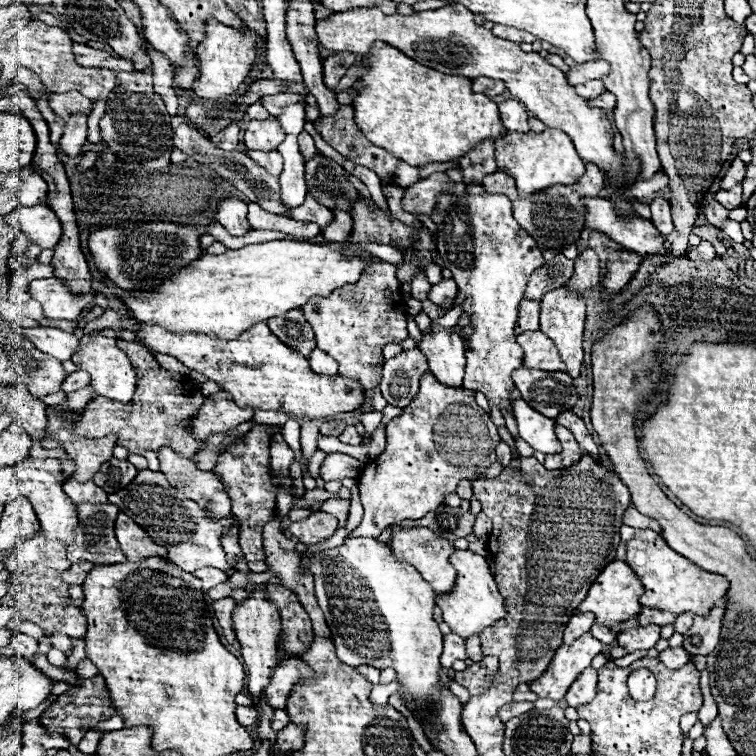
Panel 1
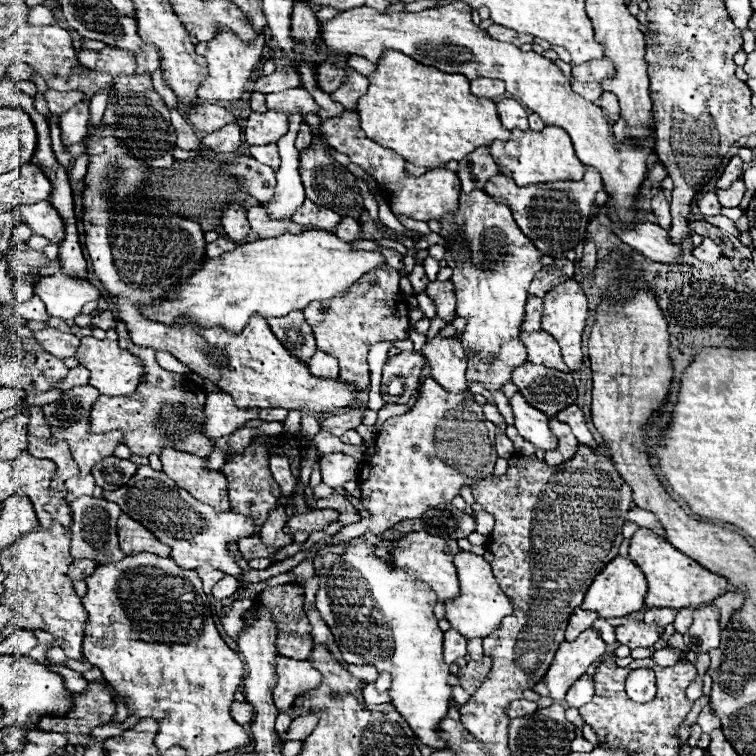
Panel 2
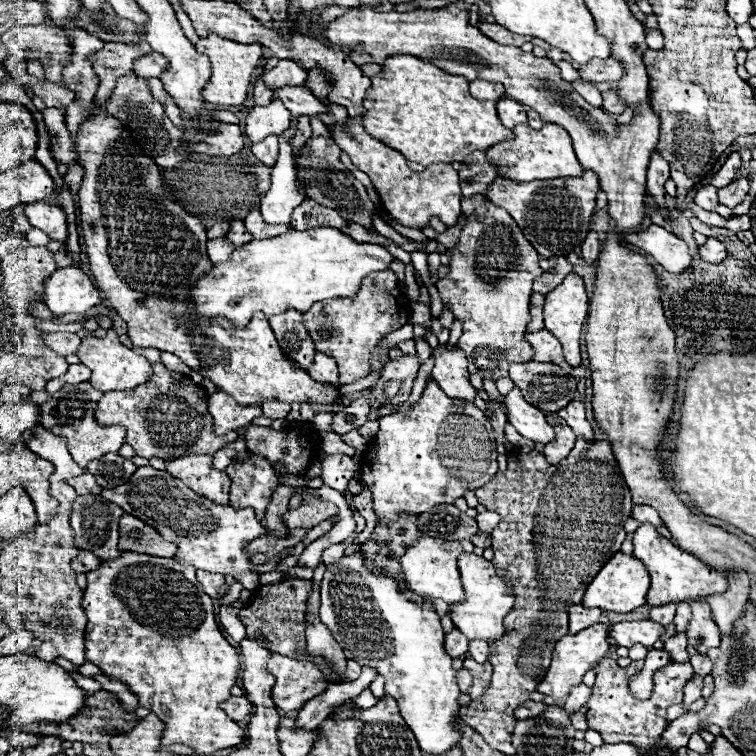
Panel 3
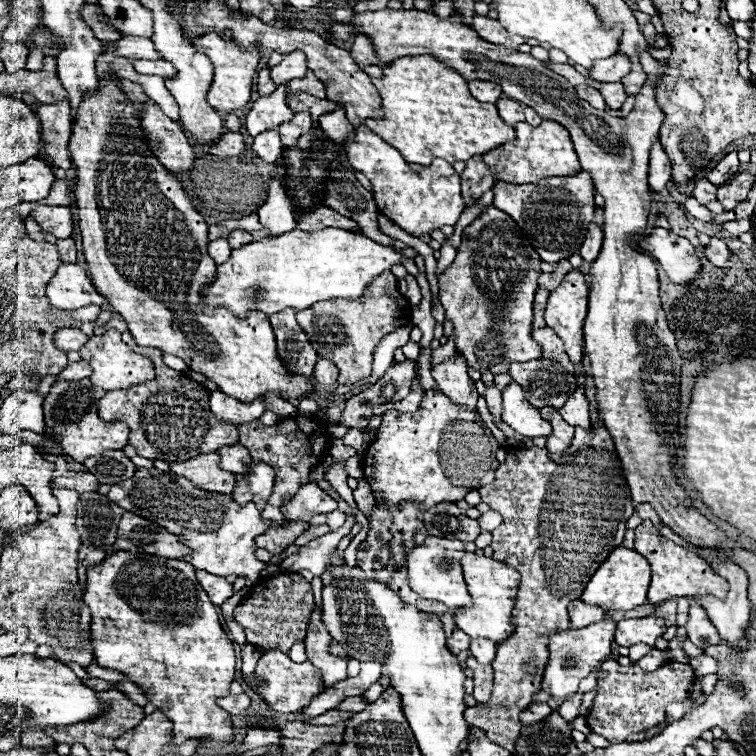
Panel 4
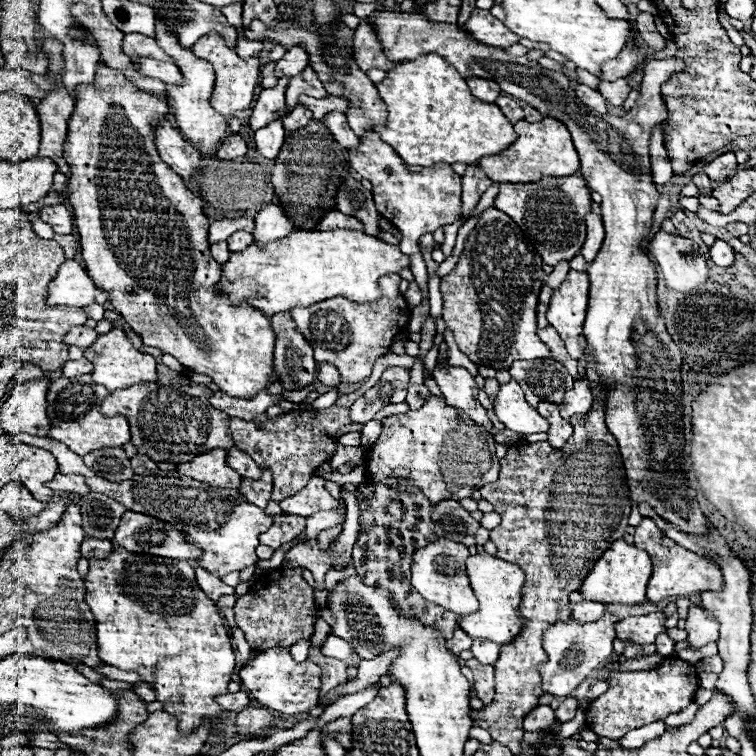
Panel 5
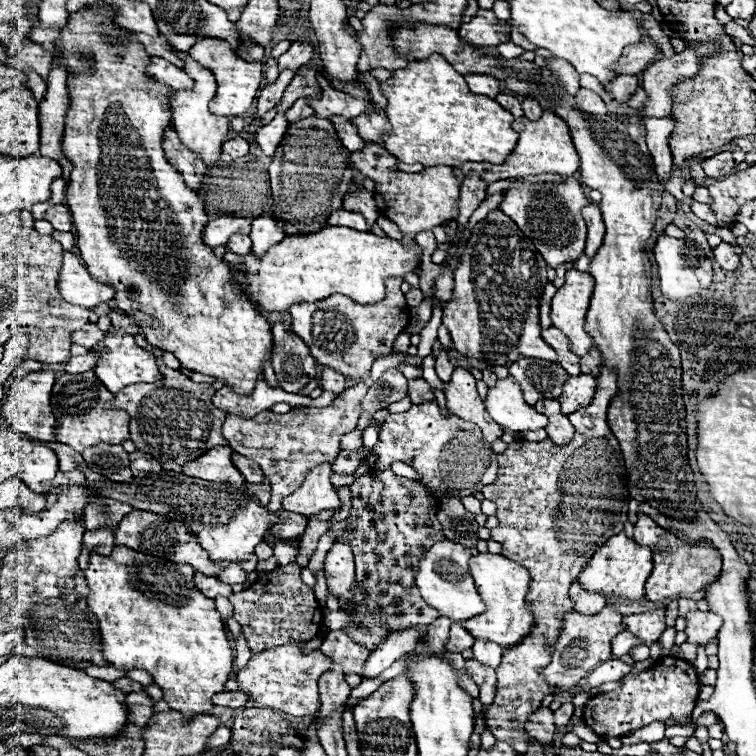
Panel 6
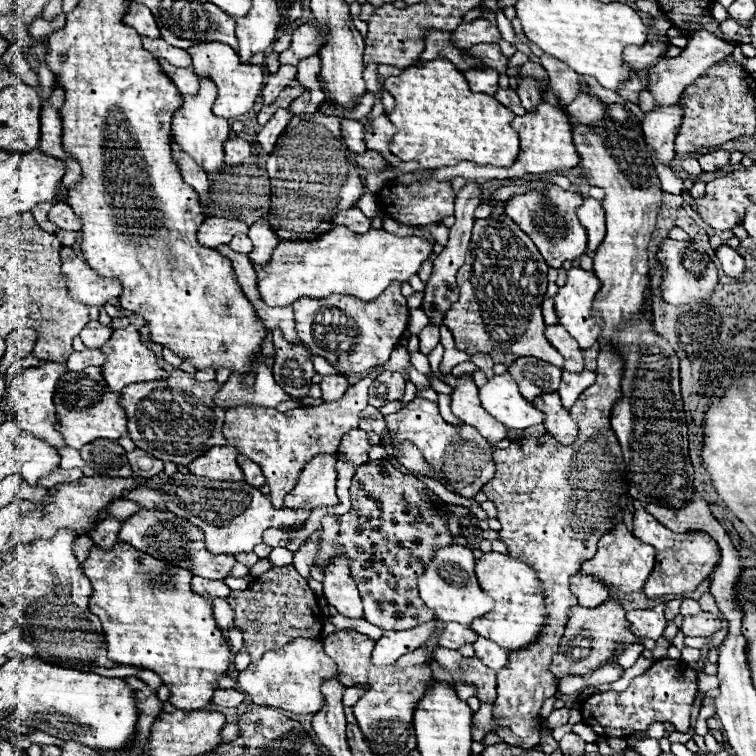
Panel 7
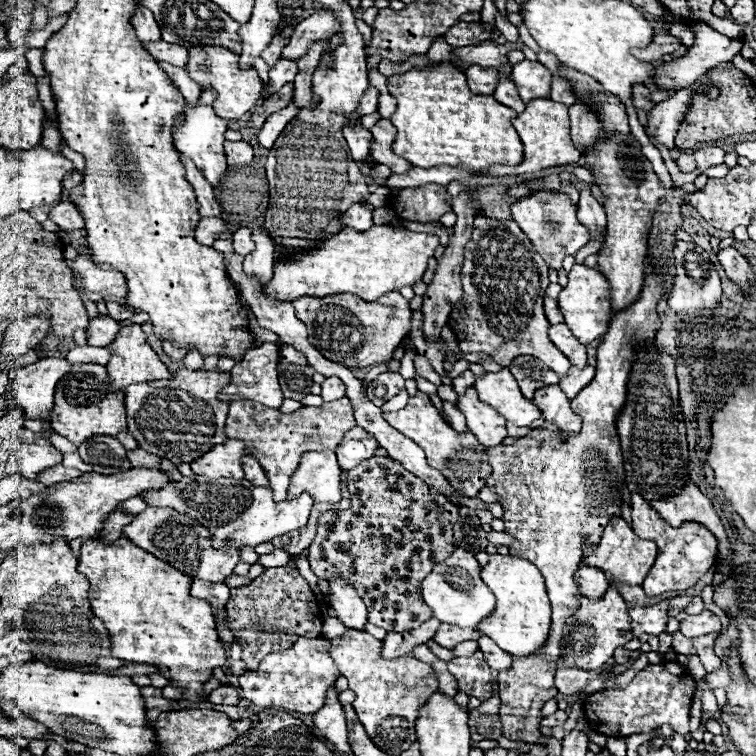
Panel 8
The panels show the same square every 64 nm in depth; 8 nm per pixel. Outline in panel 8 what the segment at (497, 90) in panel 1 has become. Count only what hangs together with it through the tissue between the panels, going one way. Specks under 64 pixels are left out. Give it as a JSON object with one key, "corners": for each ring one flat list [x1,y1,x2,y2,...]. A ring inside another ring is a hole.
{"corners":[[472,64,464,70,468,78,468,86,474,94,492,94,498,84,498,70,496,68,484,68,478,64]]}

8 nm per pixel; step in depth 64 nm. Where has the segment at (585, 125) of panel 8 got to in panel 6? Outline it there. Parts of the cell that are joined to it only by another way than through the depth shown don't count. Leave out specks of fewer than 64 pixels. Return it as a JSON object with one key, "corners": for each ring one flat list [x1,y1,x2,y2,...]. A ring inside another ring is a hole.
{"corners":[[580,88,580,90,578,90,578,94,576,94,576,106,578,106,582,112,586,112,586,114,596,114,596,116,608,114,606,104,602,102,602,98,600,98,596,92,588,90,588,88]]}

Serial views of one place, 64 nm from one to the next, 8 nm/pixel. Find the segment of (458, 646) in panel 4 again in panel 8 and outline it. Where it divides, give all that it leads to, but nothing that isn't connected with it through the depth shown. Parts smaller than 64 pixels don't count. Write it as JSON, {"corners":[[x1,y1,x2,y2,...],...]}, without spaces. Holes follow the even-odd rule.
{"corners":[[442,624,434,636,434,642,452,650,460,642,478,640,478,638,480,638,480,634,472,632,472,628,456,628,454,624]]}

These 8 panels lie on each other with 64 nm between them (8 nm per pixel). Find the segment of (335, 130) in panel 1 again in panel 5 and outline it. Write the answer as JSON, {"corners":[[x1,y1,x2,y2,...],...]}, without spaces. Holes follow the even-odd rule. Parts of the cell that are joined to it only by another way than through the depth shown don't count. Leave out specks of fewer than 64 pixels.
{"corners":[[366,132,360,136,360,144,356,148,350,148,350,166,364,178,372,182,372,194,378,212,388,218,402,234,400,250,408,256,412,256,412,274,416,278,416,284,420,286,423,299,428,297,428,272,424,266,424,260,420,256,420,250,416,248,416,240,422,234,434,232,436,228,442,228,446,224,454,224,462,216,462,200,460,200,460,176,448,166,448,164,434,164,428,168,422,168,422,172,408,172,406,164,376,136,376,132],[429,316,428,319,424,322,421,330,422,339,421,342,419,343,421,353,419,357,424,357,426,353,430,350,430,348,433,346,435,334,436,334,436,324,431,318,431,316]]}

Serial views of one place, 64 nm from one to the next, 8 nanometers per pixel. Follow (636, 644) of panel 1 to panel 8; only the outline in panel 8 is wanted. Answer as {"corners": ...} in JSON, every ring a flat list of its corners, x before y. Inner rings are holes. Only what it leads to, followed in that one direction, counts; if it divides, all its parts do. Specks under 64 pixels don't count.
{"corners":[[662,600,660,604,646,606,646,608,629,609,632,633,635,636,641,634,660,636,666,630,666,622,668,622,666,610,668,610,668,600]]}

